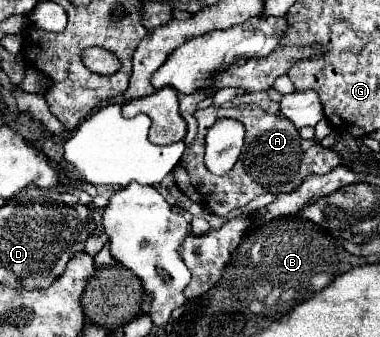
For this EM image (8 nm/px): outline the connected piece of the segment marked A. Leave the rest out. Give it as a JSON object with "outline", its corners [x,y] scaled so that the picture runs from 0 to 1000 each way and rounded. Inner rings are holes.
{"outline":[[[658,309],[611,315],[611,320],[547,315],[537,326],[516,326],[511,350],[521,356],[521,404],[516,404],[505,439],[474,475],[474,493],[463,493],[458,528],[463,528],[468,558],[505,599],[542,611],[547,623],[558,623],[563,635],[574,635],[584,647],[611,635],[611,623],[647,611],[674,582],[689,582],[705,570],[716,570],[716,576],[768,570],[795,546],[795,534],[805,522],[863,516],[874,499],[884,499],[900,481],[900,469],[874,439],[853,439],[832,415],[789,409],[779,374],[758,350],[705,338],[679,315],[658,315]],[[558,338],[621,350],[647,380],[647,421],[642,421],[632,475],[616,487],[611,510],[600,510],[589,522],[563,522],[537,493],[537,409],[542,409],[547,380],[558,374]]]}

